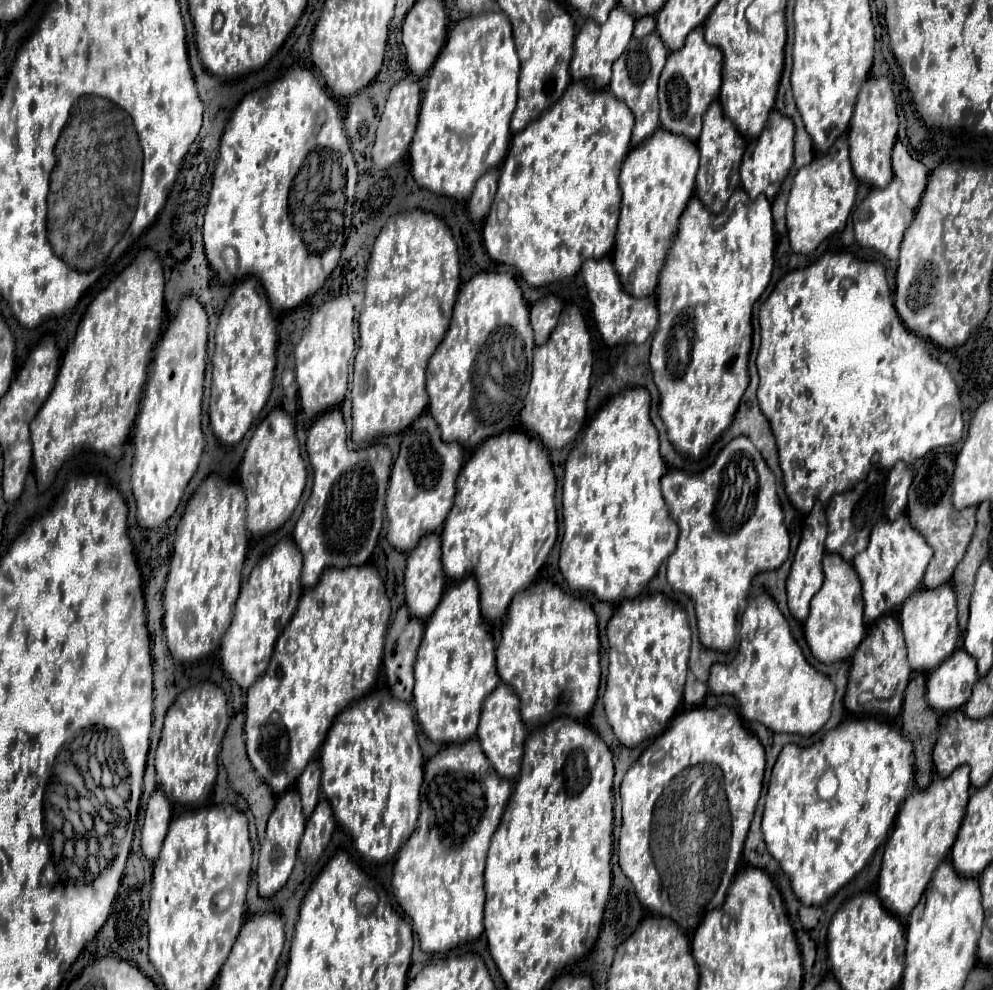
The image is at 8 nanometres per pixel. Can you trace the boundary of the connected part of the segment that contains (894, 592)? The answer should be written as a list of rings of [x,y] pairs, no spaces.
[[[900,514],[896,520],[882,518],[870,532],[868,548],[854,558],[854,570],[862,582],[864,598],[864,618],[874,622],[880,616],[896,610],[914,590],[922,586],[922,576],[932,558],[932,548],[926,544],[924,536],[912,528],[908,514]]]

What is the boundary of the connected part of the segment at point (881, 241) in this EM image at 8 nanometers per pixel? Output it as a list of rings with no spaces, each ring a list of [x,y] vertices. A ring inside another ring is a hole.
[[[892,180],[886,188],[872,188],[870,194],[862,200],[862,204],[852,212],[852,224],[854,224],[854,234],[856,240],[862,246],[870,246],[876,252],[882,252],[888,260],[898,258],[898,248],[902,242],[902,234],[906,226],[910,224],[914,212],[902,202],[900,198],[900,180]]]

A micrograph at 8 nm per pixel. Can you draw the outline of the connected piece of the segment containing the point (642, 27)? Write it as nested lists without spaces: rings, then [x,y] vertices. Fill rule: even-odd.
[[[642,16],[634,24],[634,38],[644,38],[646,34],[654,32],[656,28],[656,18],[654,16]]]

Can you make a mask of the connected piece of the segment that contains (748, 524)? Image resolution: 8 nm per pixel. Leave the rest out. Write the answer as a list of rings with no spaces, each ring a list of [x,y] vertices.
[[[738,436],[700,474],[668,470],[662,478],[662,494],[680,528],[678,548],[668,558],[668,584],[694,600],[700,642],[728,652],[734,646],[738,616],[746,608],[754,574],[782,566],[790,552],[774,474],[752,440]]]

